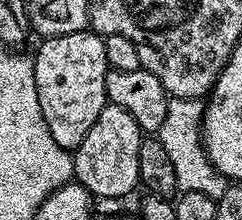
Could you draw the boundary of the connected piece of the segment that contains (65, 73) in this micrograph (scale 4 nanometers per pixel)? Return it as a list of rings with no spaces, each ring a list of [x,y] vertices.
[[[83,30],[76,34],[47,36],[41,43],[38,53],[32,56],[40,110],[52,138],[56,138],[56,146],[73,150],[84,142],[84,134],[92,130],[92,122],[96,122],[100,110],[108,103],[104,39],[93,30]]]

